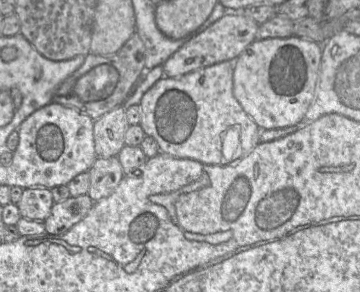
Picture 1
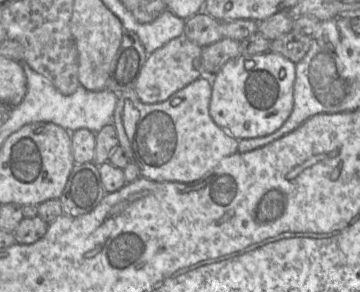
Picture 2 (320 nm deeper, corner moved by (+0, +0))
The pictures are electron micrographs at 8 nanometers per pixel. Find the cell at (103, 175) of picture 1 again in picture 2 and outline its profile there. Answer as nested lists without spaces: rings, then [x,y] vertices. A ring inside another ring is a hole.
[[[75,163],[58,199],[64,214],[79,216],[92,211],[106,194],[99,165]]]

